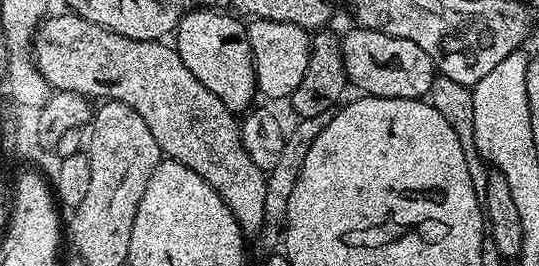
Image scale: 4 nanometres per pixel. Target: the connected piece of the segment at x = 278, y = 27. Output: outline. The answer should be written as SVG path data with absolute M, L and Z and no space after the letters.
M260 17L248 20L246 26L249 47L253 51L256 90L271 101L279 101L282 97L290 99L305 76L305 67L309 67L312 34L293 23Z

